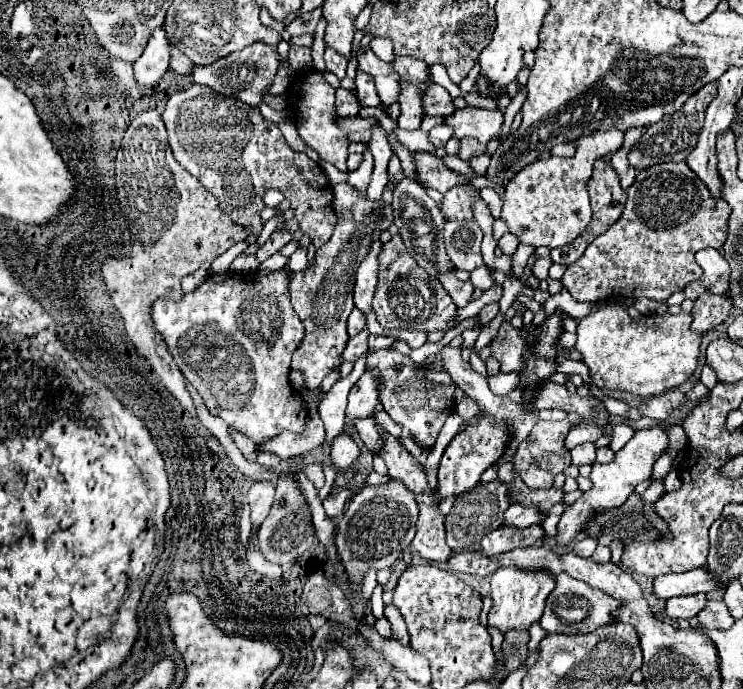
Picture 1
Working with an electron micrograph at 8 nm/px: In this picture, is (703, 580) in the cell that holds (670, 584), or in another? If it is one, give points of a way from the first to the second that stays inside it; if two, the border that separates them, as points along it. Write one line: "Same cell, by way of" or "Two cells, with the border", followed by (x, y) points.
Same cell, by way of (687, 581)

